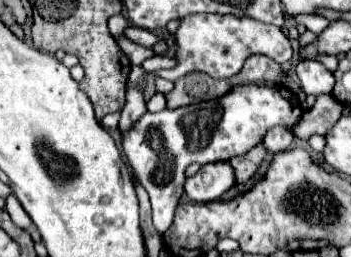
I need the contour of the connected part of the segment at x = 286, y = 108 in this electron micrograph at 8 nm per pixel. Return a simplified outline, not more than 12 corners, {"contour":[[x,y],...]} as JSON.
{"contour":[[279,85],[141,115],[121,137],[159,233],[185,169],[229,161],[293,127]]}

